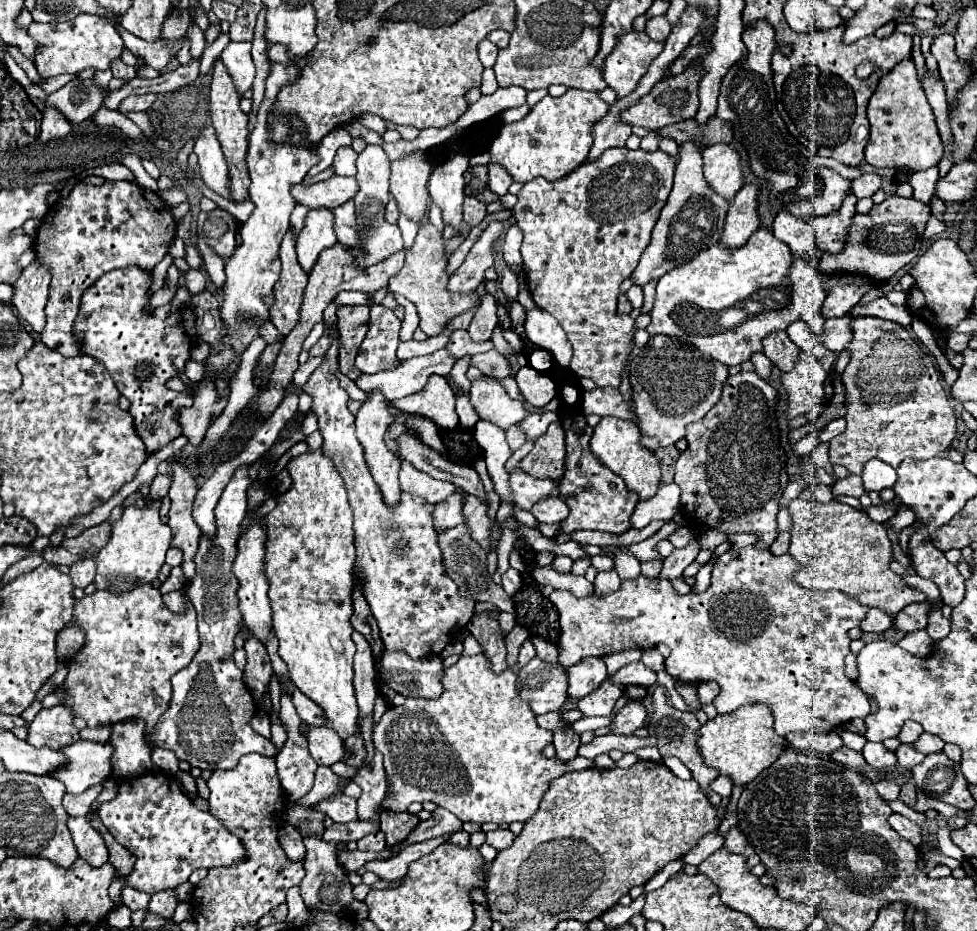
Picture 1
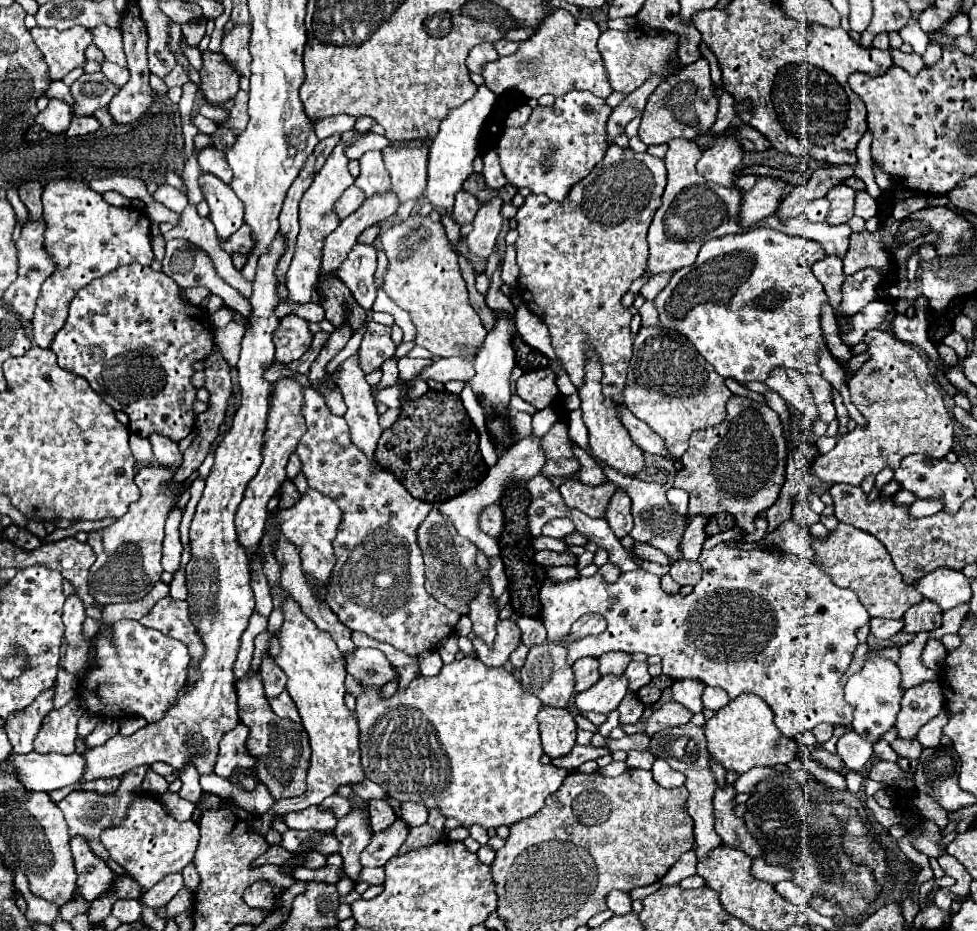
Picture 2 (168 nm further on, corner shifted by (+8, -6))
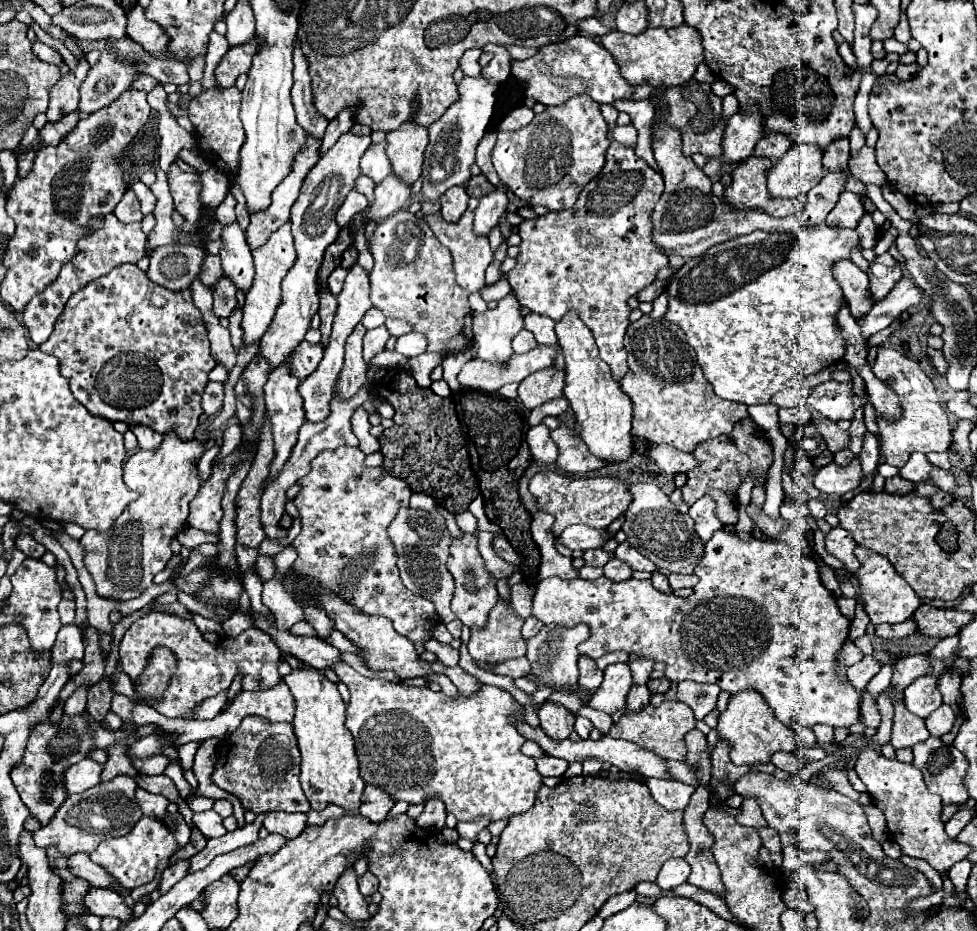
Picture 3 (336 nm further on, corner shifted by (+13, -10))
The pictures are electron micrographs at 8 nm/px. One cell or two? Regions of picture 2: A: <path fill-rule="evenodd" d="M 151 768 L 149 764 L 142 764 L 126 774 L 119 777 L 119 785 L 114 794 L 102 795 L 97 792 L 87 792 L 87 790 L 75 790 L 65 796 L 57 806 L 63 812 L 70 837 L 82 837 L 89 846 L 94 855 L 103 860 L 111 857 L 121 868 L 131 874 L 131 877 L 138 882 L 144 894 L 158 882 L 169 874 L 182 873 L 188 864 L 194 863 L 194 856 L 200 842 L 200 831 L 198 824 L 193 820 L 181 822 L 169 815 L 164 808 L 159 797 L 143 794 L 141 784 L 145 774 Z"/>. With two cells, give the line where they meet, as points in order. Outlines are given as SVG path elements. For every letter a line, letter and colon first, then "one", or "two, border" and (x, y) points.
A: two, border (142, 794), (133, 796), (122, 820), (99, 834), (109, 856)

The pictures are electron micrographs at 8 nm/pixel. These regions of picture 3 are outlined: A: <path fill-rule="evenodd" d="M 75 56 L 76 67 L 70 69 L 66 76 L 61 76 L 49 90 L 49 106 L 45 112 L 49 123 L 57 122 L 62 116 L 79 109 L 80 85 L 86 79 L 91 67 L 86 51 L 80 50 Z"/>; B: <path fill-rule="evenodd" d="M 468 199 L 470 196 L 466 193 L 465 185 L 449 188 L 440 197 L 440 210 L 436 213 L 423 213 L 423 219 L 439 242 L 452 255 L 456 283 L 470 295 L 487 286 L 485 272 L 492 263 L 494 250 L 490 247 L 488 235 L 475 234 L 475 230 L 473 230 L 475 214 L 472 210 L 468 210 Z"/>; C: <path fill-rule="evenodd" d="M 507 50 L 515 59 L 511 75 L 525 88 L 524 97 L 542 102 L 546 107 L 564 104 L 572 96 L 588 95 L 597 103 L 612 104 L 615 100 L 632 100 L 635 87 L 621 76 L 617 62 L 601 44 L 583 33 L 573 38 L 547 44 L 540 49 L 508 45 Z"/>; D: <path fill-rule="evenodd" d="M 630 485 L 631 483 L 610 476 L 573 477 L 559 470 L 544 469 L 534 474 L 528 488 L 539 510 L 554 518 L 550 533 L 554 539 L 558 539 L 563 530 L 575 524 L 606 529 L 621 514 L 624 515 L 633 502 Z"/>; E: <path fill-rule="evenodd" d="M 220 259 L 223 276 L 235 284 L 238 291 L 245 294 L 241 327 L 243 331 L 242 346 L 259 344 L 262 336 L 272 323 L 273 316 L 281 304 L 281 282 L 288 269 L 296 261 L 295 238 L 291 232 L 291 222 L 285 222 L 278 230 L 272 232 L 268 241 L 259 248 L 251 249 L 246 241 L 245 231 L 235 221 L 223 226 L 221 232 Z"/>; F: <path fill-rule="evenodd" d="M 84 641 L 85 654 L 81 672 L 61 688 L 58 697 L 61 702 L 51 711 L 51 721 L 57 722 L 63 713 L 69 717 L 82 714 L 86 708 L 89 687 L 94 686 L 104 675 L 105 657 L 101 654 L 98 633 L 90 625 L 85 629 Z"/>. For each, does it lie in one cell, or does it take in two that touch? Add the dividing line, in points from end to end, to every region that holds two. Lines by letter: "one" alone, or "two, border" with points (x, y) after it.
A: one
B: two, border (467, 208), (453, 222), (445, 221), (441, 217), (440, 211)
C: two, border (539, 49), (530, 57), (515, 60)
D: one
E: two, border (251, 249), (254, 274), (251, 287), (246, 294)
F: two, border (89, 686), (79, 686), (63, 703), (63, 712)

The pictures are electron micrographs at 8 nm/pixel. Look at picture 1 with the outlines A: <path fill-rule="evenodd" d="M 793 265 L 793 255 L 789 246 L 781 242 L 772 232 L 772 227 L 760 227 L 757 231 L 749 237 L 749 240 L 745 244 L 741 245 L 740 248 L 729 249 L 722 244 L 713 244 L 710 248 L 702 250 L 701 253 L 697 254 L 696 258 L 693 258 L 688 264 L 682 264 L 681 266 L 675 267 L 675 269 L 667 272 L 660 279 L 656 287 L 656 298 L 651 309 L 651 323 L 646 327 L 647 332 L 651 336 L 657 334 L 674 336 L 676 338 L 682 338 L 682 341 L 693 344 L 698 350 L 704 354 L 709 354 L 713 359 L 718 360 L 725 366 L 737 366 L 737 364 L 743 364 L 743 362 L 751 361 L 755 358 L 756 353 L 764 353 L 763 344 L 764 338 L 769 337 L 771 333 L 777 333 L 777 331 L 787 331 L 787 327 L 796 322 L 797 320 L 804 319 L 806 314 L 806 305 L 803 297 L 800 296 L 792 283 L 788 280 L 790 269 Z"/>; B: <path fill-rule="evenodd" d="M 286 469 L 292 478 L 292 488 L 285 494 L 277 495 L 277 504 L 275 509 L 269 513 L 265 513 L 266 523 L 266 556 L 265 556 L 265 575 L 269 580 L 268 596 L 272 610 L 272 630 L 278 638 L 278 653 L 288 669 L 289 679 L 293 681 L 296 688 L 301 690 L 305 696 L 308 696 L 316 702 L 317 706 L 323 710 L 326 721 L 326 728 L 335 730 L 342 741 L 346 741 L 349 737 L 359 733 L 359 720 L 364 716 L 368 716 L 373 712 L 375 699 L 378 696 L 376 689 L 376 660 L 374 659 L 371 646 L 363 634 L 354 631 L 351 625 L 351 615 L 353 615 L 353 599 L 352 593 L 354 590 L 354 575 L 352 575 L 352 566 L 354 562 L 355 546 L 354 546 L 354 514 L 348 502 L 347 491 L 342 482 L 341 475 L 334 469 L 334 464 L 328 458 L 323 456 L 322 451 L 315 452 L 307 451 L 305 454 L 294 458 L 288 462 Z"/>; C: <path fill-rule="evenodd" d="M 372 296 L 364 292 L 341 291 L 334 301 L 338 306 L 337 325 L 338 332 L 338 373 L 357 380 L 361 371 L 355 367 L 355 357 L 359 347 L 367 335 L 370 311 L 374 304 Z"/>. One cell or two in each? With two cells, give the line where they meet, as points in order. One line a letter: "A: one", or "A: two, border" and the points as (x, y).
A: one
B: two, border (353, 630), (350, 634), (350, 639), (355, 647), (353, 655), (353, 691), (360, 719)
C: two, border (340, 306), (342, 304), (364, 304), (370, 308)

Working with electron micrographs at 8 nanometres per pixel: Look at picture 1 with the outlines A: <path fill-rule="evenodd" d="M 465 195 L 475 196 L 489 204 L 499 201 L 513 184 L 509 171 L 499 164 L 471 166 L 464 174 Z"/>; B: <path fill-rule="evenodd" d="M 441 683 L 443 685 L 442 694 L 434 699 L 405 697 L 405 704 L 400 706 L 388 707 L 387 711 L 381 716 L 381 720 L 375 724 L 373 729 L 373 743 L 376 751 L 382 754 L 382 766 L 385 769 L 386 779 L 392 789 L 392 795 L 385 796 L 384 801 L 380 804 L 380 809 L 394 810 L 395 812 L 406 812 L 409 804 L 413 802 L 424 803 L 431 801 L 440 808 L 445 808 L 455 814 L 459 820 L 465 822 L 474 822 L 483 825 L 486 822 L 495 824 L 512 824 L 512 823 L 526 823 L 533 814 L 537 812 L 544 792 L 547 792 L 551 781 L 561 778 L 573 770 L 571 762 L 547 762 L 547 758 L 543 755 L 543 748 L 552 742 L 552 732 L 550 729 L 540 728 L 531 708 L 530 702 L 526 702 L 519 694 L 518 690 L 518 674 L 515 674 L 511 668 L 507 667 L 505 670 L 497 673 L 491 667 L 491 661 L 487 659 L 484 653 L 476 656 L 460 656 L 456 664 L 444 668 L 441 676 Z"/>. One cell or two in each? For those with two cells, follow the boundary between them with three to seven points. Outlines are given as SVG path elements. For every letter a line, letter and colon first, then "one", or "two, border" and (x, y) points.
A: two, border (488, 166), (488, 186), (500, 196)
B: one

